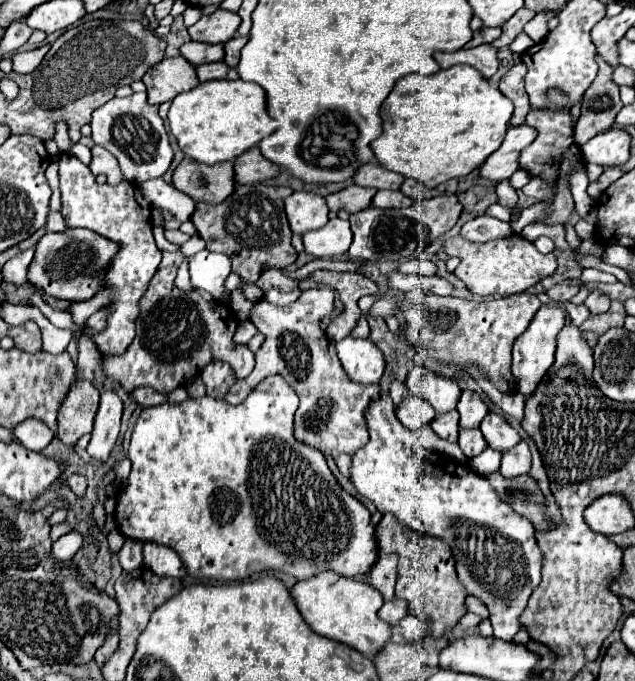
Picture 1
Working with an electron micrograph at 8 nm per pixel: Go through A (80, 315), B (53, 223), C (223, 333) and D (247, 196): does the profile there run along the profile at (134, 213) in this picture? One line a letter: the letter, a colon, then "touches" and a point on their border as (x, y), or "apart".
A: touches (109, 296)
B: touches (63, 219)
C: touches (136, 319)
D: apart

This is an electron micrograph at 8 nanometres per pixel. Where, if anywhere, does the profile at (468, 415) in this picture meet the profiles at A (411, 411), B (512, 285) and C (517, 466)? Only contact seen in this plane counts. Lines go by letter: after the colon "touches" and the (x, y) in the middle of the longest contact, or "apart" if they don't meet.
A: apart
B: apart
C: apart

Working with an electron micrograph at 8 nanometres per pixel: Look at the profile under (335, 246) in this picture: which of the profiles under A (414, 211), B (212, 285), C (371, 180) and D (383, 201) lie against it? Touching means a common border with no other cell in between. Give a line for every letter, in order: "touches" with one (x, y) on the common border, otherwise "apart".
A: touches (352, 235)
B: apart
C: apart
D: apart

